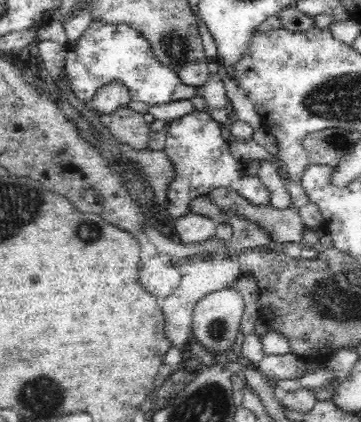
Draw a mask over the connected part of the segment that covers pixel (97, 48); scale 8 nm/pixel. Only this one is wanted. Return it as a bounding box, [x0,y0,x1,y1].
[65,20,181,106]

